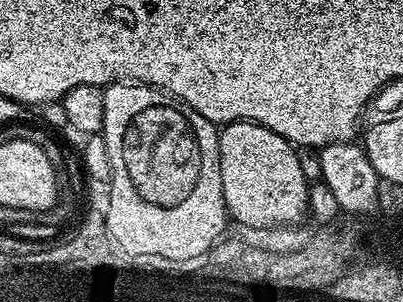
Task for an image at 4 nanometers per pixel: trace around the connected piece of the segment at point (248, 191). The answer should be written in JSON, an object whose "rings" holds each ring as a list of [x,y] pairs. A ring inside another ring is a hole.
{"rings":[[[236,122],[226,125],[219,133],[219,161],[225,206],[232,221],[251,227],[282,225],[284,222],[294,221],[294,216],[308,207],[309,182],[305,174],[301,174],[301,162],[296,145],[281,138],[281,134],[273,134],[273,130],[269,130],[264,124]]]}

